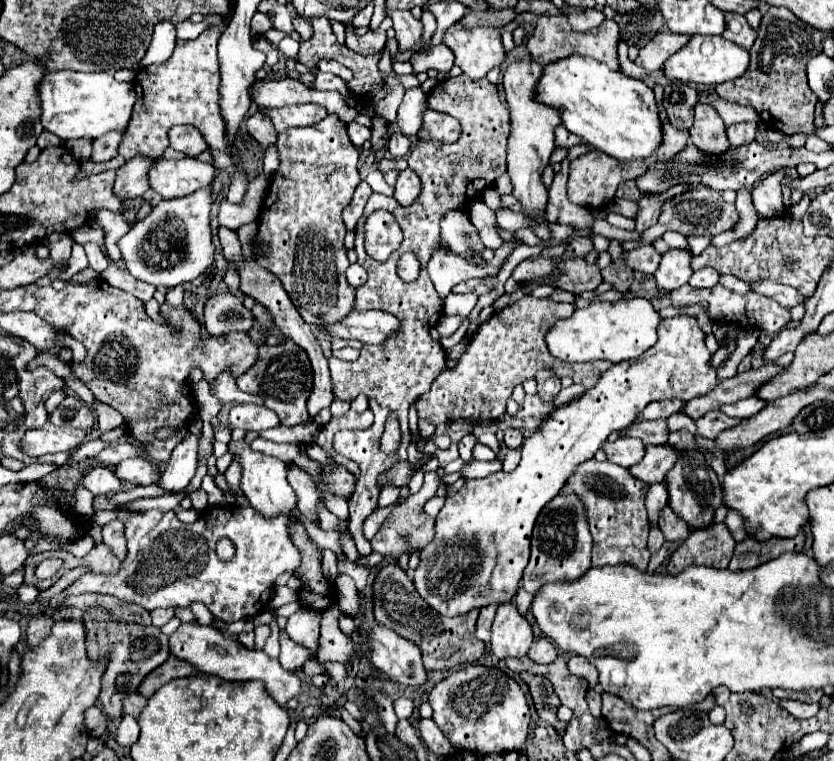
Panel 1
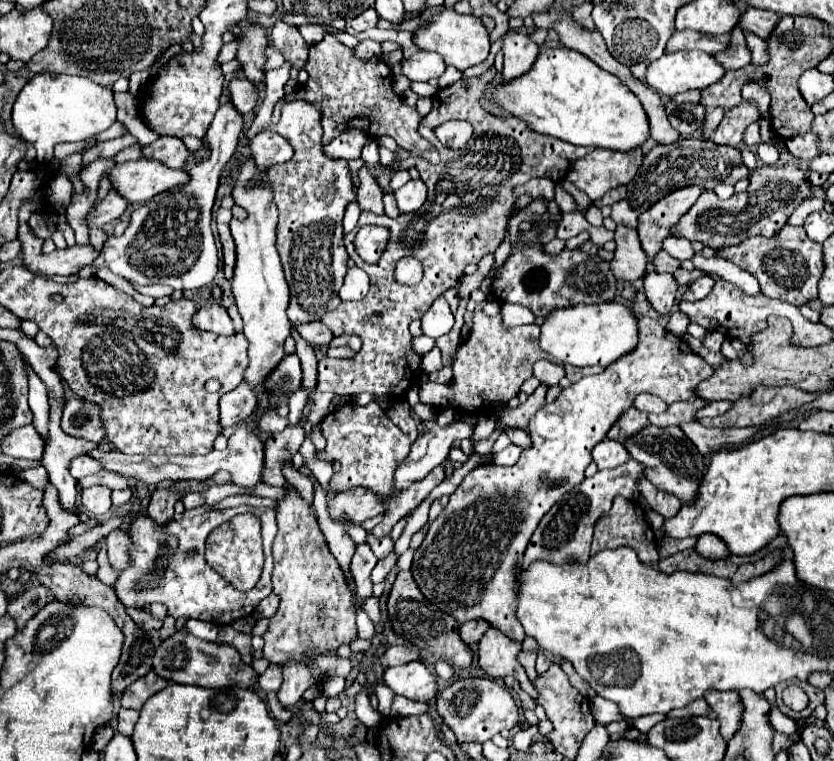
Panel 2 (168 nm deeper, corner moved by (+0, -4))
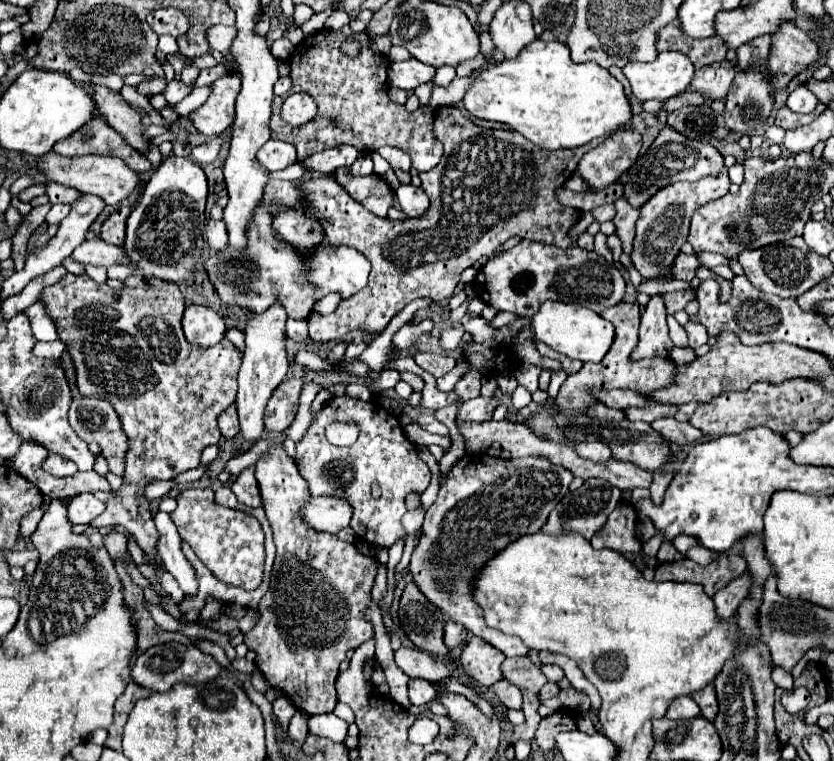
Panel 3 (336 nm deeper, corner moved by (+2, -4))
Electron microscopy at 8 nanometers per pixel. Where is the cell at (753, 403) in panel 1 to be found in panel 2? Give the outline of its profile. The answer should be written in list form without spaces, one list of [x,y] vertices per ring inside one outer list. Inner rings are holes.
[[[710,402],[706,408],[702,408],[700,412],[698,412],[698,418],[714,418],[714,416],[720,416],[720,414],[724,414],[726,410],[730,410],[732,408],[732,402]]]

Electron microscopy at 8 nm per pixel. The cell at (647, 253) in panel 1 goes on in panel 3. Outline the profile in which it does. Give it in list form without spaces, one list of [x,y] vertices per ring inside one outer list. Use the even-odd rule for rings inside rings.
[[[678,254],[674,266],[672,266],[672,276],[680,278],[680,280],[692,280],[696,276],[696,270],[700,268],[700,260],[696,254],[688,256],[688,254]]]

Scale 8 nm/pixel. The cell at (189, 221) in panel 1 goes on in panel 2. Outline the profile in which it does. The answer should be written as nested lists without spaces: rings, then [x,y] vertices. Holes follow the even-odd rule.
[[[226,98],[208,130],[210,158],[188,170],[192,180],[186,186],[178,186],[178,190],[166,190],[166,194],[158,194],[158,198],[152,198],[136,208],[132,212],[128,230],[120,238],[106,240],[100,256],[94,262],[94,270],[106,266],[114,274],[138,286],[168,284],[174,290],[196,290],[210,284],[218,272],[218,250],[210,228],[212,206],[222,168],[230,162],[238,146],[242,126],[242,114],[234,108],[232,100]]]

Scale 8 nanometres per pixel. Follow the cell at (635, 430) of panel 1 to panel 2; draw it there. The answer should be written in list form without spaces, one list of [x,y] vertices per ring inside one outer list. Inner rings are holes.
[[[630,408],[626,414],[622,414],[622,418],[618,420],[618,424],[614,424],[614,428],[610,430],[608,438],[610,440],[618,440],[618,442],[624,442],[628,440],[630,436],[638,434],[640,430],[644,430],[648,426],[648,416],[642,414],[640,410],[634,410]]]

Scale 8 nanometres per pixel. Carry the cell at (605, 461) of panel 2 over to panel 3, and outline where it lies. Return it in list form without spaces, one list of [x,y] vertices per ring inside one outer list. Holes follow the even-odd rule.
[[[604,442],[574,444],[574,452],[580,454],[582,458],[592,458],[594,462],[606,462],[608,458],[612,458],[612,452],[608,450],[608,446],[604,446]]]

